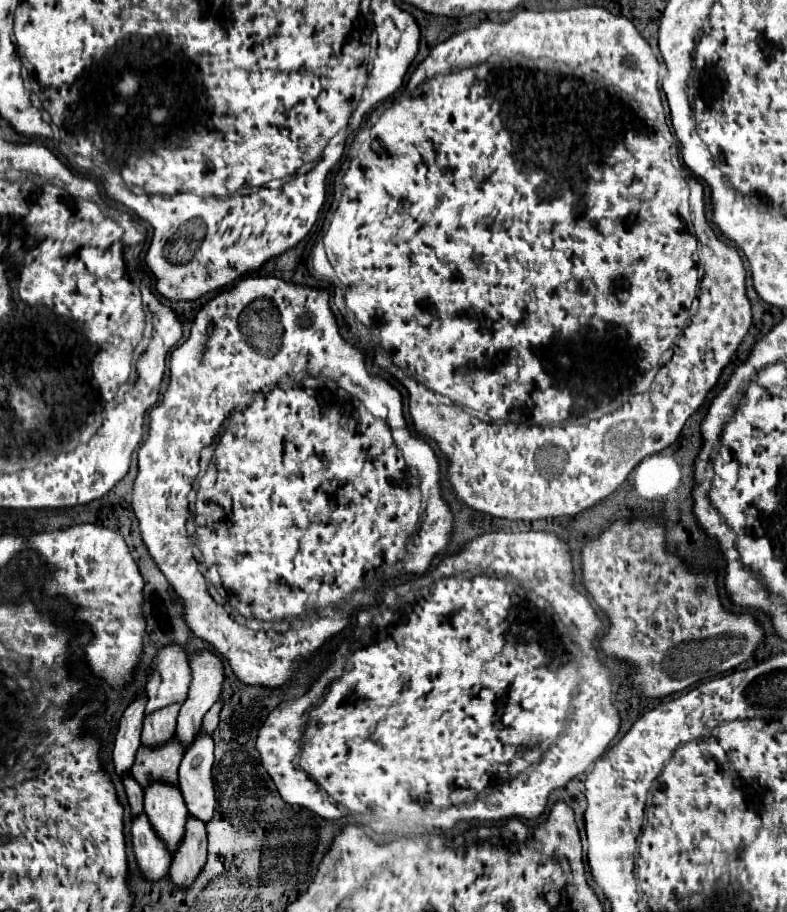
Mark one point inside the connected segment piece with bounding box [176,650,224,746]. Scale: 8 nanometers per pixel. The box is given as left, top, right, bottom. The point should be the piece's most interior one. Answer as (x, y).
(207, 675)

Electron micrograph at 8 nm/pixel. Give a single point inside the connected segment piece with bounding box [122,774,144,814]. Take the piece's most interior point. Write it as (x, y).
(134, 791)

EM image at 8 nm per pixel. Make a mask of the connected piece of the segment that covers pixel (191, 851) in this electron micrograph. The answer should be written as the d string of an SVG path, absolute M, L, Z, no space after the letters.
M188 814L184 838L170 864L170 878L178 888L186 888L198 876L206 862L206 826L202 820Z

